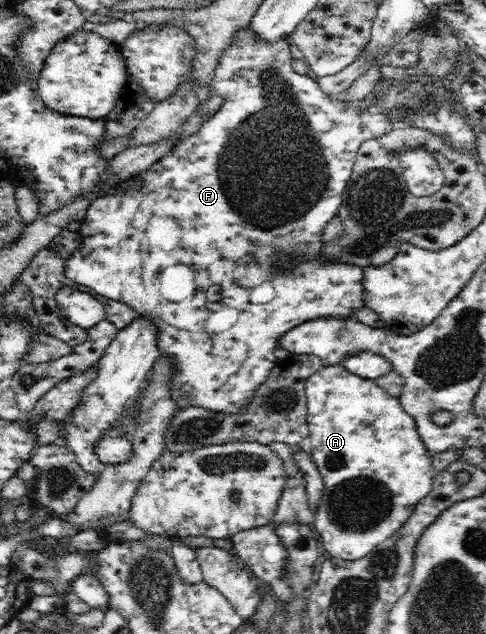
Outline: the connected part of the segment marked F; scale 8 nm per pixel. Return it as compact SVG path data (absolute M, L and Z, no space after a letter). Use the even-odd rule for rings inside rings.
M244 27L244 29L238 30L236 33L236 37L234 37L234 41L230 43L230 47L228 49L224 49L224 53L220 56L218 60L218 65L216 66L216 71L214 71L214 79L212 79L212 83L210 88L213 90L213 94L219 94L224 99L222 105L220 106L217 112L213 113L213 116L210 117L207 121L205 121L200 127L199 131L193 135L185 138L181 143L178 143L166 156L162 157L162 159L158 159L156 163L152 163L146 171L142 171L139 175L134 175L134 183L130 185L130 189L125 189L125 183L122 182L122 191L120 193L114 193L114 195L104 195L104 197L98 197L92 201L92 203L88 206L87 214L83 219L82 229L80 230L80 234L82 234L82 245L68 257L66 261L66 266L64 267L64 273L66 277L72 279L76 284L80 286L80 288L90 289L96 294L100 294L101 296L107 297L112 301L121 301L126 305L129 305L136 313L137 317L143 317L147 319L150 323L153 323L157 329L157 346L160 350L161 355L167 355L172 362L173 374L171 375L171 398L172 401L179 407L179 409L186 409L187 407L201 407L206 411L219 411L220 413L231 413L232 415L236 415L236 413L240 413L250 401L252 401L252 397L254 397L254 393L258 391L258 387L268 379L268 374L271 369L275 366L275 361L277 360L277 356L275 355L276 347L277 347L277 339L284 335L287 331L290 331L293 327L300 325L301 323L312 321L312 319L324 319L332 318L332 319L348 319L348 317L355 317L356 311L365 306L364 303L364 287L362 275L364 275L363 268L358 265L346 265L345 263L340 263L339 261L325 261L319 257L319 251L321 250L323 241L323 231L324 228L328 225L329 221L336 217L339 213L339 209L341 204L345 200L346 196L346 187L348 185L348 180L350 179L351 173L353 172L353 163L359 148L370 139L379 139L383 135L390 133L393 130L392 121L388 120L388 114L379 110L362 110L360 108L360 103L352 103L346 102L344 99L340 98L332 98L322 90L317 84L316 79L311 75L298 75L292 69L292 60L294 55L292 51L290 51L291 41L289 39L280 39L280 41L274 41L274 43L269 43L264 39L261 39L258 35L253 35L253 31L249 27ZM260 245L270 245L272 249L280 249L281 253L286 253L286 255L294 255L298 257L306 257L306 259L314 259L314 262L304 263L304 271L302 271L302 267L300 269L296 269L294 273L286 273L286 275L278 275L278 279L274 279L274 275L270 275L271 271L278 267L272 267L272 265L268 267L262 267L260 265L260 261L258 259L254 259L254 257L248 257L248 255L252 255L254 253L254 249L256 247L260 247ZM218 285L220 287L220 299L218 301L208 301L208 297L206 296L206 292L210 289L210 286Z

